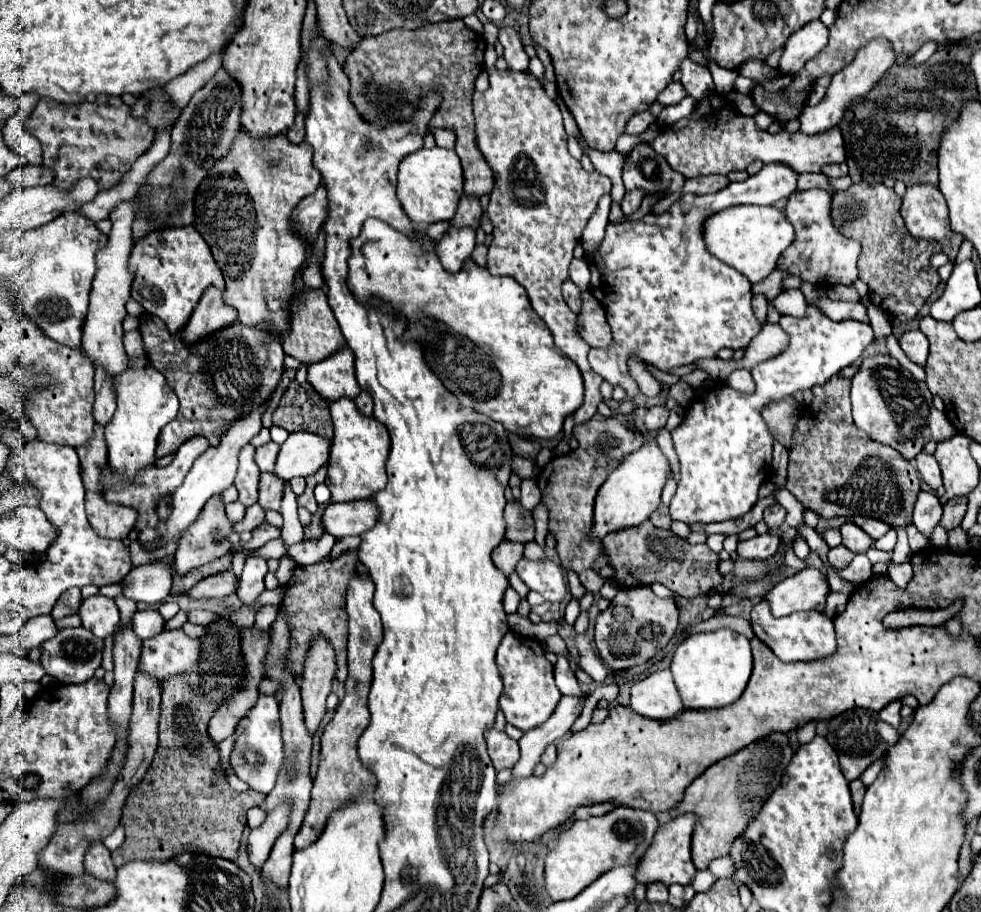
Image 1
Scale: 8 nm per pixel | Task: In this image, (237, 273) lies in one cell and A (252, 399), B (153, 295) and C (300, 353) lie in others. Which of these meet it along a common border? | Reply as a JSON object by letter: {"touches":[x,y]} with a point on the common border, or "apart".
{"A":{"touches":[226,328]},"B":{"touches":[210,286]},"C":{"touches":[291,314]}}

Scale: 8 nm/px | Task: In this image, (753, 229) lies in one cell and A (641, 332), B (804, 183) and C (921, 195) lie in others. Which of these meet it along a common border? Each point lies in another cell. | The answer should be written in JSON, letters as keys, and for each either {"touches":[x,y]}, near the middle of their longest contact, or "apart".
{"A":{"touches":[714,255]},"B":"apart","C":"apart"}

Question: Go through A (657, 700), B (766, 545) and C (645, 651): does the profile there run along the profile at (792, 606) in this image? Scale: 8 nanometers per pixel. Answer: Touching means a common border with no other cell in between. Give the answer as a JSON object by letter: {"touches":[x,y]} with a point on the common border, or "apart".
{"A":"apart","B":"apart","C":"apart"}

